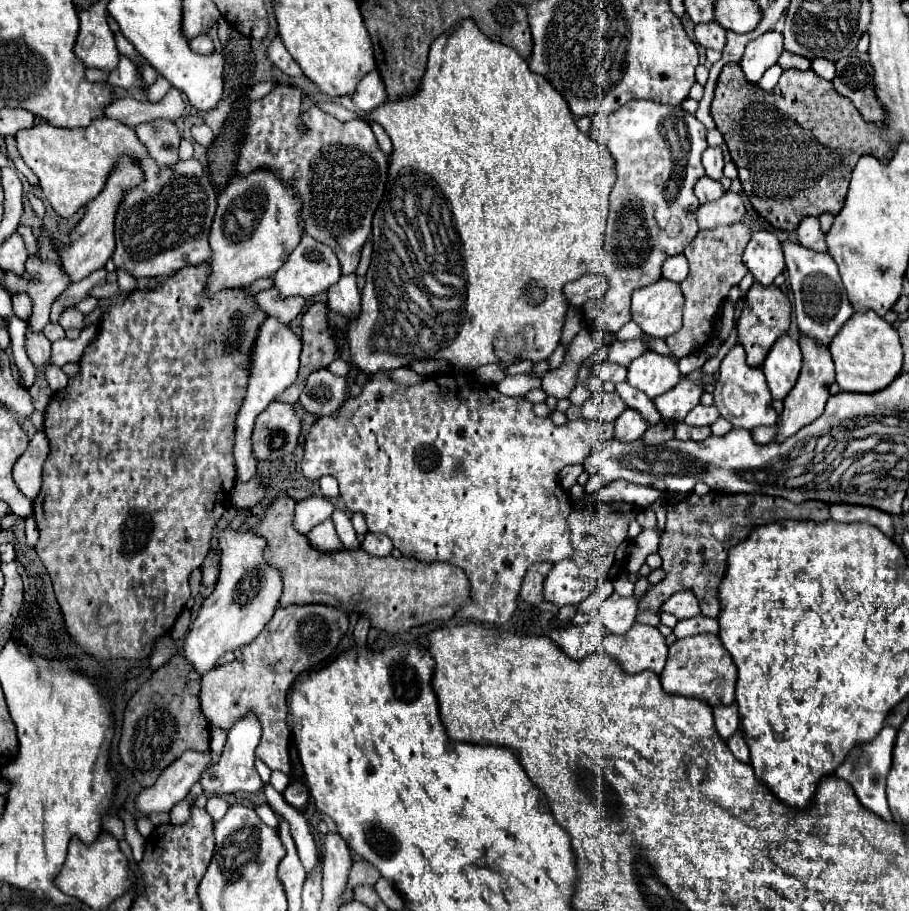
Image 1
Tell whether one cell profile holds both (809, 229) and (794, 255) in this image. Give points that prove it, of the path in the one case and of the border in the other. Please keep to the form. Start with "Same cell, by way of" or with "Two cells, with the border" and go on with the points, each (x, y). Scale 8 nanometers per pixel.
Two cells, with the border (794, 238), (801, 245), (803, 245), (803, 247), (808, 247), (813, 251), (828, 252)

